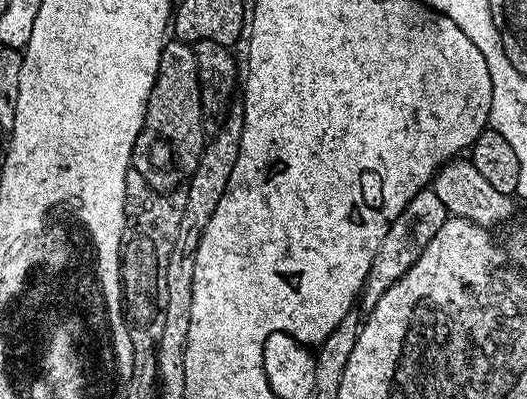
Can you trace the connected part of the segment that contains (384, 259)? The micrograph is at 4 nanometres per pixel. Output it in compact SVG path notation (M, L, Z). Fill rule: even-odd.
M431 188L416 192L416 196L412 196L404 212L400 212L400 216L396 216L396 220L388 228L388 236L384 236L384 244L380 244L372 260L370 275L366 277L366 283L360 293L360 306L362 304L363 311L369 312L380 300L380 296L384 296L384 292L392 288L392 284L396 284L396 280L400 280L400 276L404 276L404 272L412 268L412 264L416 264L432 236L436 236L439 228L446 223L447 217L444 204Z

